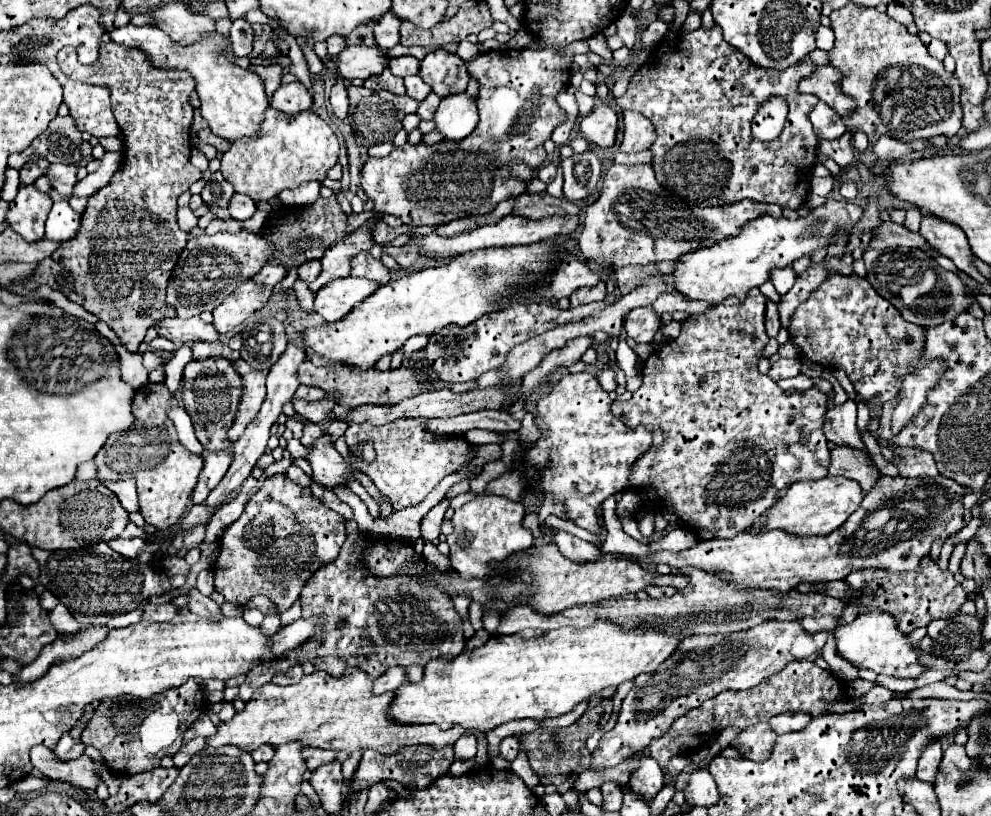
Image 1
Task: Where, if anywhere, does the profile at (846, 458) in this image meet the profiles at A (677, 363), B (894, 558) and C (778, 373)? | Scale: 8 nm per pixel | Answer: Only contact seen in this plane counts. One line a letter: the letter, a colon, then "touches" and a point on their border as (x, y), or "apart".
A: touches (829, 462)
B: touches (872, 487)
C: apart

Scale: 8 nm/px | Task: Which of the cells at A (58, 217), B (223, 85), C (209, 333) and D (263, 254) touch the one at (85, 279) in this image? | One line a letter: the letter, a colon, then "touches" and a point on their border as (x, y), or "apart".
A: touches (76, 232)
B: touches (155, 65)
C: touches (166, 316)
D: touches (169, 279)

